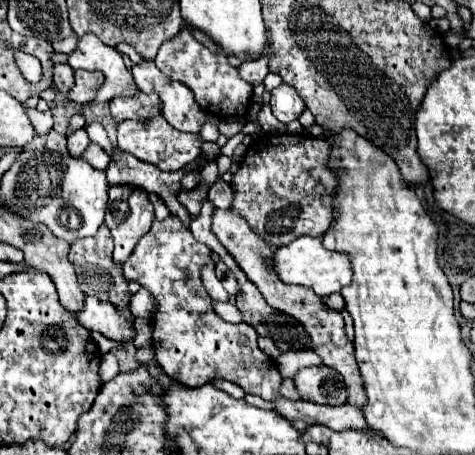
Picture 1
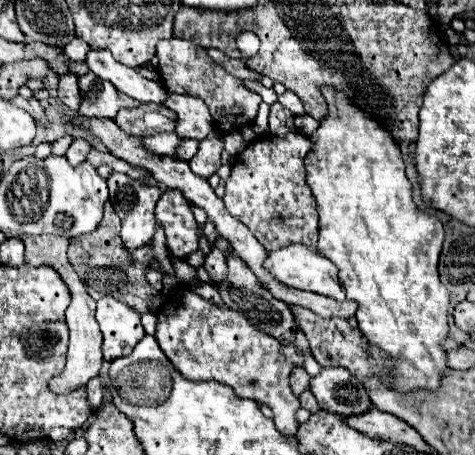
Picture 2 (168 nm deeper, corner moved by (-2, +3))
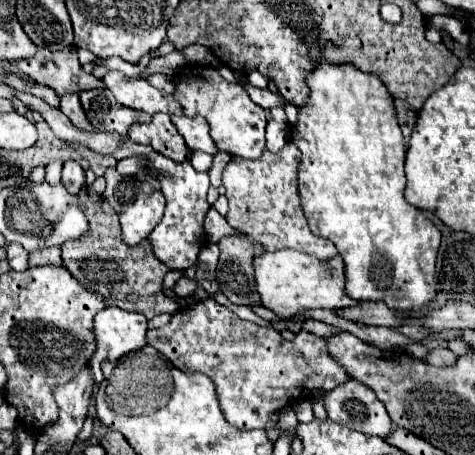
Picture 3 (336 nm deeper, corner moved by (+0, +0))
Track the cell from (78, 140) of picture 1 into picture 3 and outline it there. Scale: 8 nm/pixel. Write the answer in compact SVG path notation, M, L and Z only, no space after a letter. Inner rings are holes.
M68 160L62 168L62 184L68 188L68 192L72 194L78 194L84 186L86 186L86 180L84 180L84 170L78 162L74 160Z

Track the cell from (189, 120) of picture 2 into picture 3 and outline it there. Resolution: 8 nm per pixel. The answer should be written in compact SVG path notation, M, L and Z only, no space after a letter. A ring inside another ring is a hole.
M172 116L172 122L192 152L200 150L200 152L206 152L210 156L216 156L218 148L216 148L216 144L212 144L212 136L208 132L206 120L202 120L200 116L196 116L196 118Z

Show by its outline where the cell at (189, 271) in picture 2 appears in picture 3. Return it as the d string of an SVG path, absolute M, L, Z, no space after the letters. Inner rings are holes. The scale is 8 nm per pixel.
M82 188L78 200L84 208L90 230L78 240L68 240L60 246L62 264L72 272L72 276L84 288L100 292L110 306L118 306L130 312L140 312L146 318L154 318L156 314L164 314L164 312L174 314L178 310L176 300L164 296L162 292L162 280L168 268L154 256L150 242L144 240L144 244L140 246L124 244L116 212L104 200L104 196L96 194L92 188Z

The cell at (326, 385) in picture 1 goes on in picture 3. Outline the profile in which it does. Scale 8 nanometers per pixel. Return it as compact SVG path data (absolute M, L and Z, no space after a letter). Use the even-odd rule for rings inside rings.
M348 380L332 392L324 394L328 418L336 424L346 424L366 436L388 438L396 430L384 404L376 398L372 388L358 380Z

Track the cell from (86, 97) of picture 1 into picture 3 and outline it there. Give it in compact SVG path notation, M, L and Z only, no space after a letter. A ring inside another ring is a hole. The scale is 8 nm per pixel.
M106 88L102 90L86 90L80 92L80 102L84 112L94 128L104 128L104 132L116 132L120 136L128 134L128 128L136 122L152 122L152 116L146 112L138 112L126 108L116 102L112 92Z

